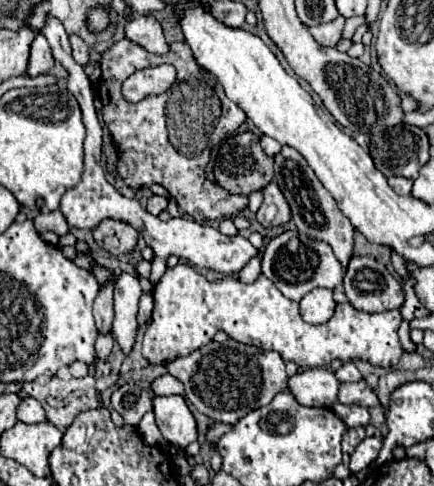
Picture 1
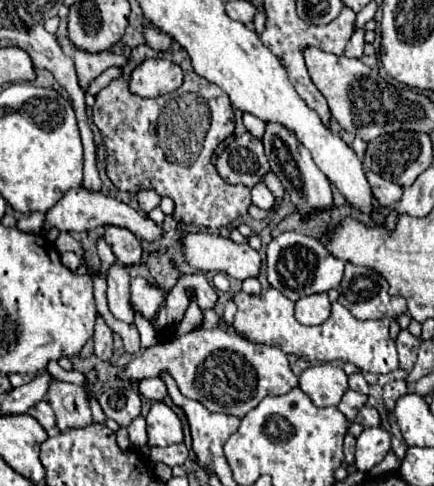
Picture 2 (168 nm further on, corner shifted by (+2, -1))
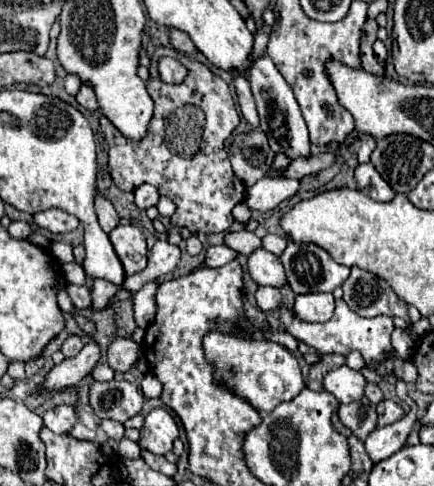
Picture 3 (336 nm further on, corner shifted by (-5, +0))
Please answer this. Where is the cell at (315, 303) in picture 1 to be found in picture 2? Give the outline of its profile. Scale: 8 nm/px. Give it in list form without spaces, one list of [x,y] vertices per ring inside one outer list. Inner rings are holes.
[[[316,293],[296,303],[296,319],[302,325],[320,325],[330,317],[330,301],[326,293]]]

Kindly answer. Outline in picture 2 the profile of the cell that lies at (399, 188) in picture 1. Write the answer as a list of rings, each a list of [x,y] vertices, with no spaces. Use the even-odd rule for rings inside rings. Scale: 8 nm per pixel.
[[[368,171],[368,181],[370,181],[370,187],[372,187],[372,193],[376,195],[378,203],[384,205],[384,207],[390,207],[394,205],[396,201],[400,201],[402,197],[402,187],[398,183],[392,183],[392,181],[386,181],[382,179],[380,175]]]

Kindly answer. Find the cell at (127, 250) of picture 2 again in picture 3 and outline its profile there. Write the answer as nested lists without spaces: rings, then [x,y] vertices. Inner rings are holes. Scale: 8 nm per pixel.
[[[121,224],[109,234],[111,244],[123,264],[125,276],[141,272],[147,266],[147,244],[141,228],[131,224]]]

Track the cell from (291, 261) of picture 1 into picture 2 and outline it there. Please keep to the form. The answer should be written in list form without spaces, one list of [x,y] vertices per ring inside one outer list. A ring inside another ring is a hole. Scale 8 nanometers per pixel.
[[[296,231],[282,233],[274,237],[266,247],[266,277],[268,283],[286,295],[290,301],[298,301],[302,297],[314,293],[326,293],[340,285],[344,273],[344,261],[334,257],[324,243],[314,237],[300,235]]]

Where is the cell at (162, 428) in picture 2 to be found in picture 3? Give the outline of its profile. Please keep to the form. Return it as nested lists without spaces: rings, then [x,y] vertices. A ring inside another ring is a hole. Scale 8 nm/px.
[[[165,408],[151,410],[139,432],[139,448],[153,454],[167,454],[173,448],[173,440],[179,438],[179,428]]]

